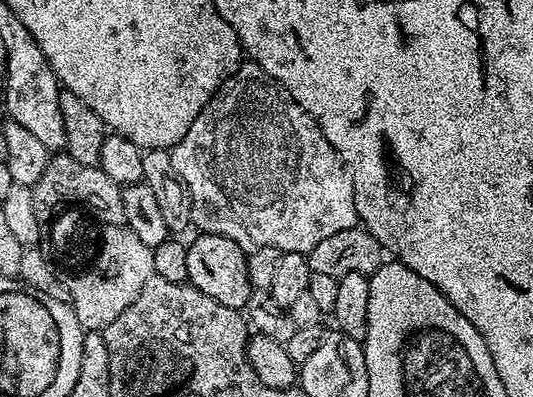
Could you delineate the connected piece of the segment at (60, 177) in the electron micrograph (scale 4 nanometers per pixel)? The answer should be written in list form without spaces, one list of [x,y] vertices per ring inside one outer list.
[[[58,152],[51,157],[50,162],[44,168],[44,176],[32,187],[34,191],[34,203],[36,204],[36,220],[39,224],[50,224],[55,221],[57,212],[61,206],[79,206],[87,210],[91,219],[97,220],[102,226],[124,226],[124,200],[122,199],[123,187],[117,186],[99,166],[79,164],[72,160],[72,156],[65,152]]]

